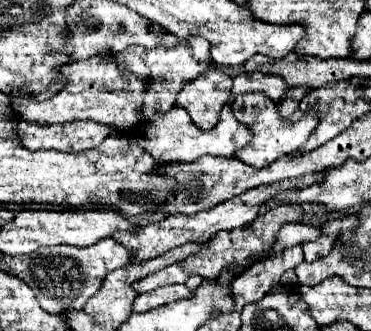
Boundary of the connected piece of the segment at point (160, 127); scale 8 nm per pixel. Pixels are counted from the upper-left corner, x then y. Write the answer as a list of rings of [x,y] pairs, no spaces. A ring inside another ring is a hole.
[[[227,104],[221,110],[219,122],[215,128],[211,130],[199,130],[193,120],[189,118],[187,110],[181,106],[173,106],[161,120],[157,122],[147,122],[141,126],[139,134],[137,134],[137,142],[139,146],[153,154],[153,158],[157,158],[157,162],[193,162],[201,156],[225,156],[225,158],[233,158],[235,152],[243,146],[247,146],[253,140],[253,132],[249,126],[243,126],[241,122],[237,122],[233,108]]]

